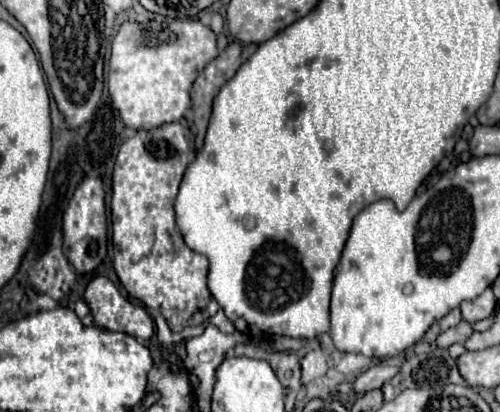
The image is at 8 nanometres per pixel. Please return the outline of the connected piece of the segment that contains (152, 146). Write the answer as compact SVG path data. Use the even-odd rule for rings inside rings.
M166 123L150 131L138 131L134 137L126 139L118 151L112 177L112 243L114 243L114 269L124 285L124 289L142 301L146 307L160 311L168 321L172 331L182 331L184 327L202 325L216 311L218 303L212 301L212 295L206 287L208 259L200 253L194 253L182 239L176 221L174 221L174 199L178 195L180 181L188 165L196 159L194 135L182 123Z

